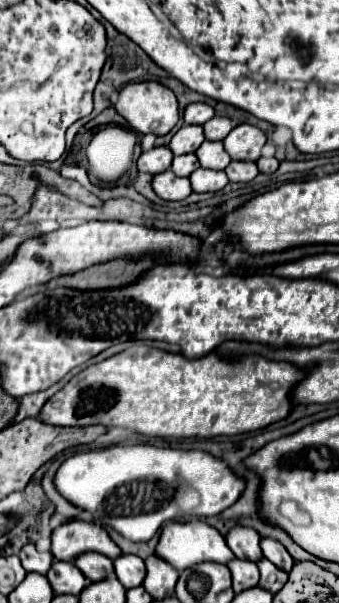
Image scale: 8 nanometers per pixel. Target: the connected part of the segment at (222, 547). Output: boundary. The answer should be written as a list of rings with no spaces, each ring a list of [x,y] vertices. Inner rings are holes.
[[[193,518],[189,522],[169,522],[159,536],[159,544],[155,550],[157,556],[161,556],[163,560],[167,560],[169,564],[173,564],[179,572],[183,572],[185,568],[199,564],[199,562],[219,562],[219,564],[227,564],[229,560],[233,560],[233,552],[229,550],[225,538],[219,534],[219,530],[213,530],[213,526]]]

